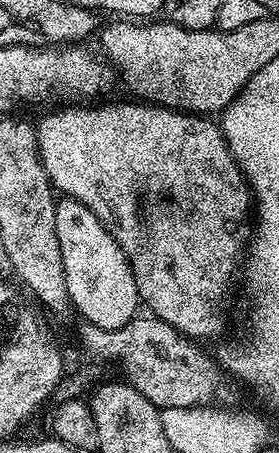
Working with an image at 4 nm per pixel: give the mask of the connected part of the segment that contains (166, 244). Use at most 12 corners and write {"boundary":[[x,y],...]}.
{"boundary":[[137,100],[35,126],[49,183],[193,340],[247,250],[216,121]]}

